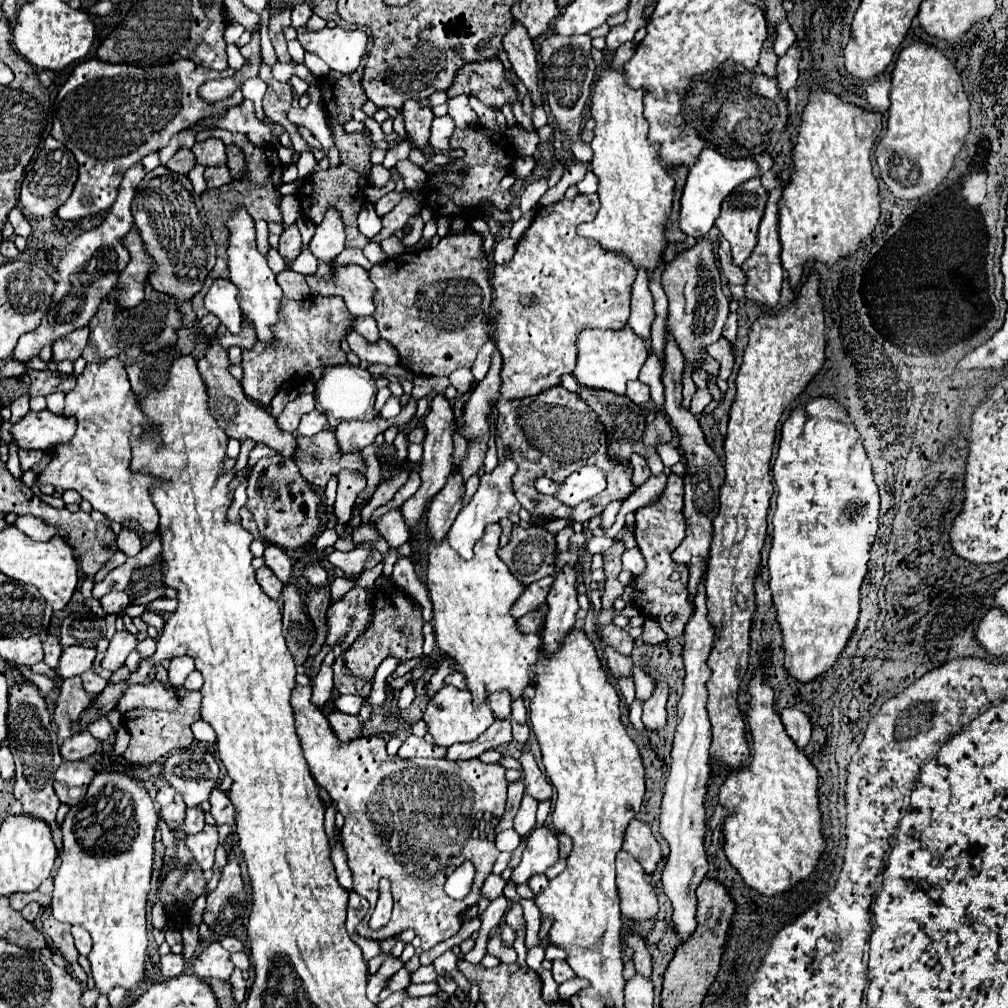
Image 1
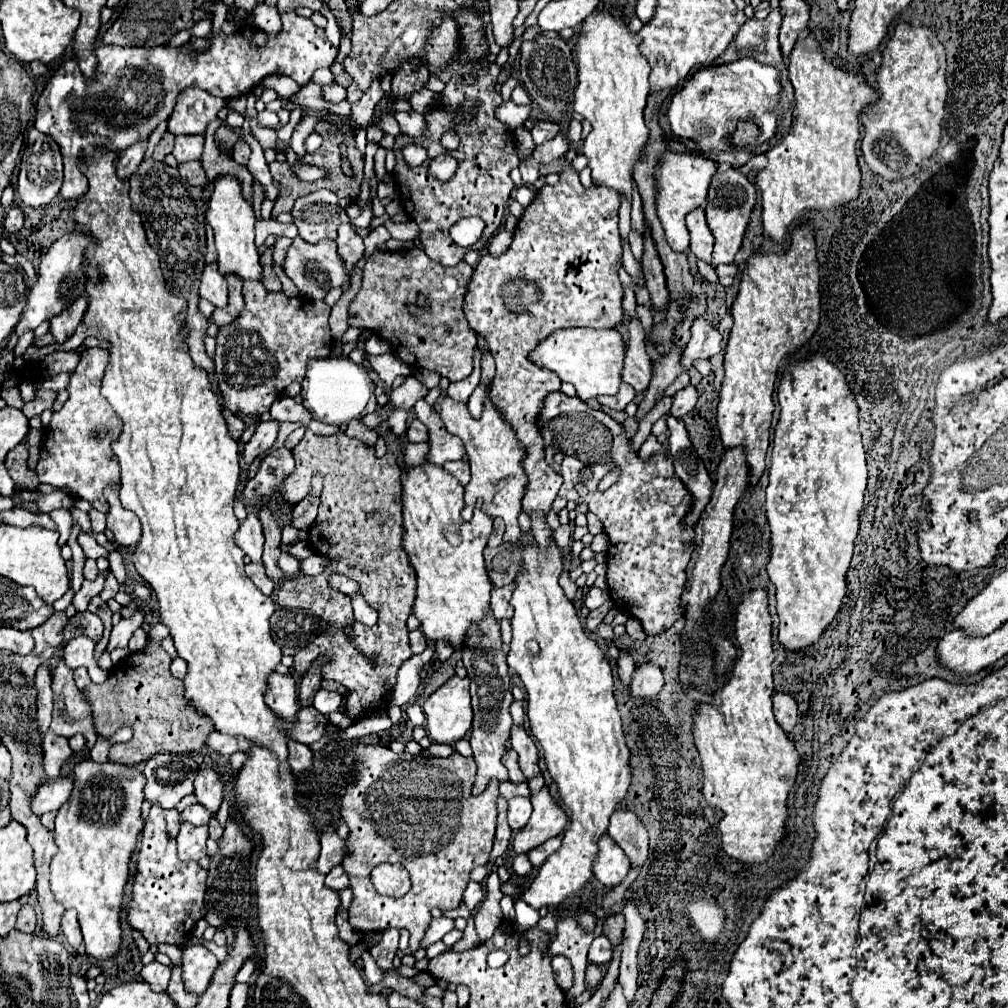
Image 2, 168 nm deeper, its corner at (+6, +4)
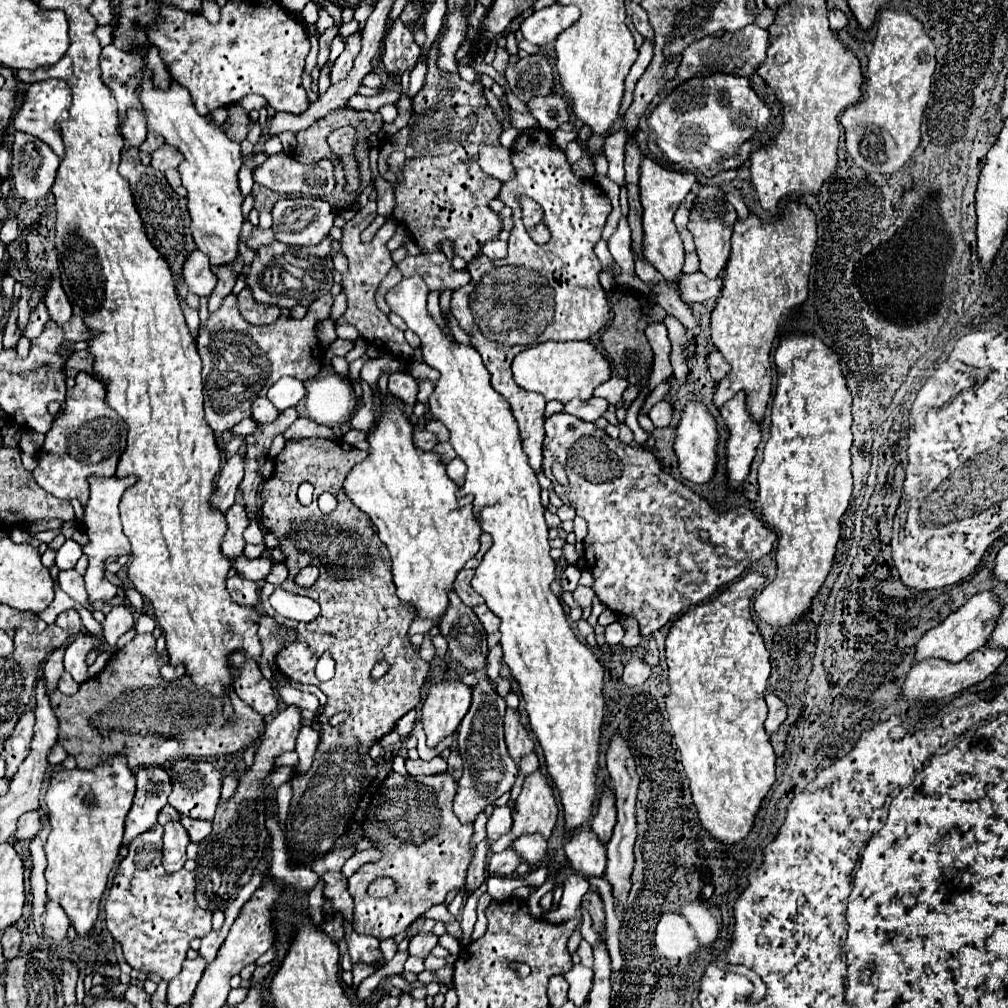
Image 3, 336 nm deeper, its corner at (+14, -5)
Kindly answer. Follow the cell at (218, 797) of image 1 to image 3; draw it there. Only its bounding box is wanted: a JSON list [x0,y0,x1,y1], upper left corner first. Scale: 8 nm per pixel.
[168,759,222,821]

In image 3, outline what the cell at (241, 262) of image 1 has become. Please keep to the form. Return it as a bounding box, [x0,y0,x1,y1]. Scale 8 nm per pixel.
[130,47,242,265]

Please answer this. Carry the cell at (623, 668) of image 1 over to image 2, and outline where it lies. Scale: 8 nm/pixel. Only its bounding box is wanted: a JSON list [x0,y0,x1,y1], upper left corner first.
[584,602,612,634]

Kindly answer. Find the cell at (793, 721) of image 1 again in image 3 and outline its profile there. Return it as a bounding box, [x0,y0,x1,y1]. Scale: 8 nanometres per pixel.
[764,693,786,735]

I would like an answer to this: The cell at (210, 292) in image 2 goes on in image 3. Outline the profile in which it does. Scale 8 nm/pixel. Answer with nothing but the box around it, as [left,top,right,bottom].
[182,249,216,297]

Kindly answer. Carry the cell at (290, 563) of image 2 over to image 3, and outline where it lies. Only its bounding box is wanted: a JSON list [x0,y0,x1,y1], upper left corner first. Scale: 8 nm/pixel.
[230,555,270,581]

